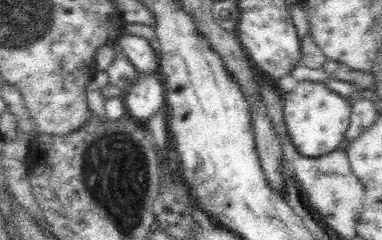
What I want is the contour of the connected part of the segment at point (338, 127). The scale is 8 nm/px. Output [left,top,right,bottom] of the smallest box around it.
[283,81,349,157]

